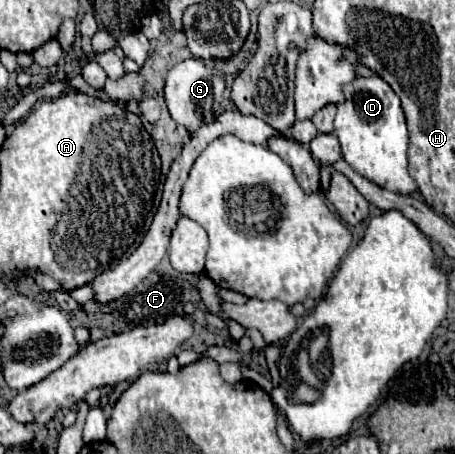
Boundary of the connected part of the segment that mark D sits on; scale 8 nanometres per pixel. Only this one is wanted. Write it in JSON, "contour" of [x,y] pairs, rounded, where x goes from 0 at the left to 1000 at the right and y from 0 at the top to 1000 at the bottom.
{"contour":[[[782,174],[778,183],[756,192],[760,222],[743,231],[734,293],[752,319],[752,346],[787,385],[831,403],[831,412],[857,412],[857,421],[884,421],[884,430],[901,430],[901,421],[919,421],[919,407],[897,381],[897,284],[892,258],[879,236],[875,209],[862,192],[835,174]]]}

